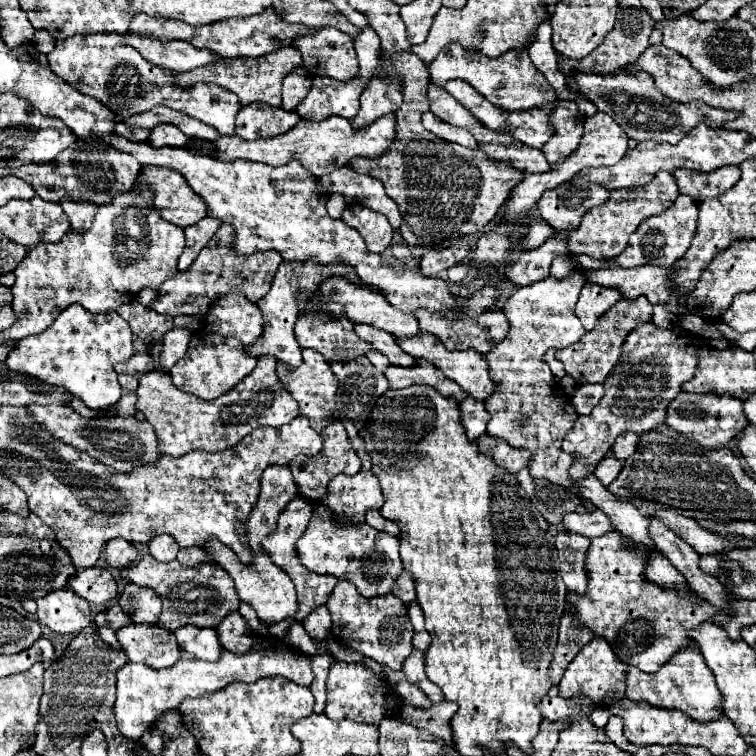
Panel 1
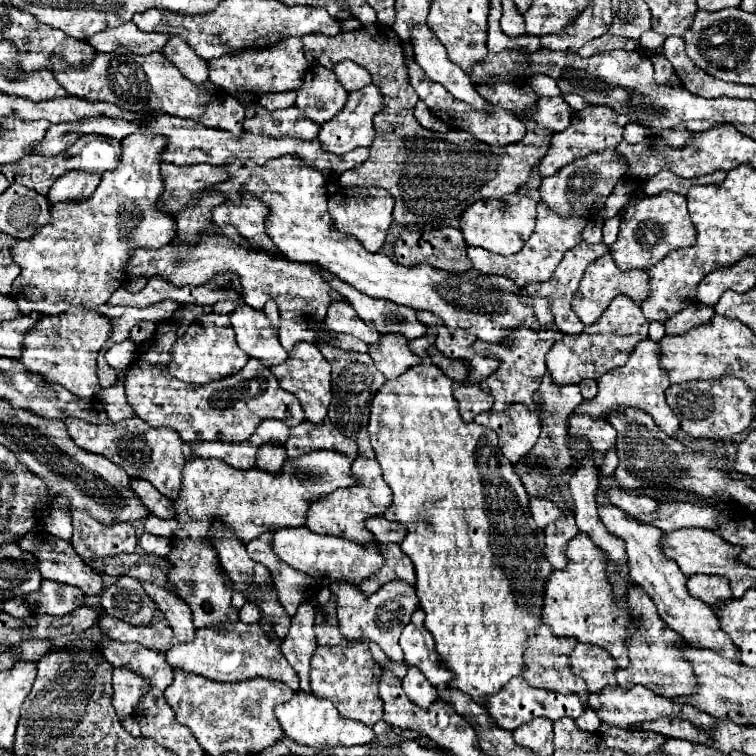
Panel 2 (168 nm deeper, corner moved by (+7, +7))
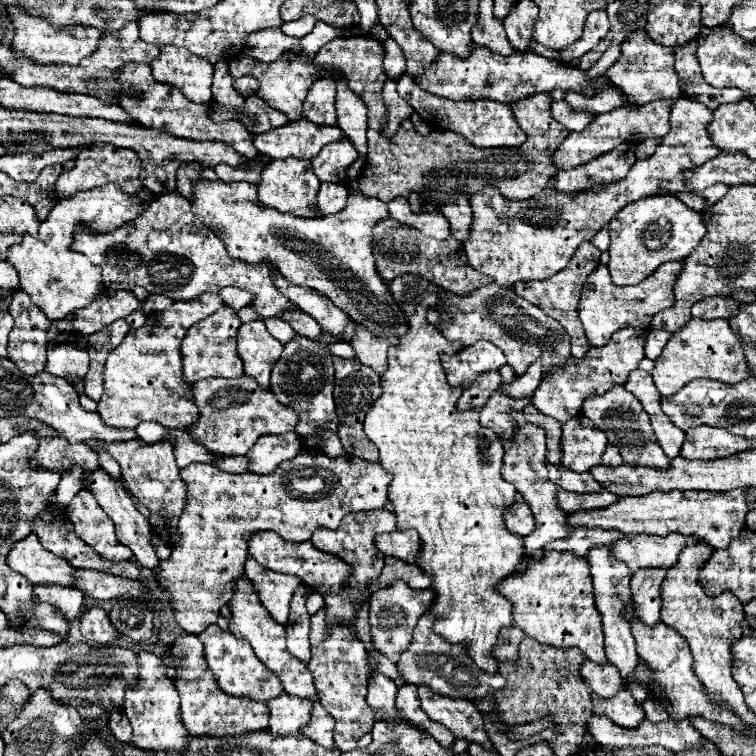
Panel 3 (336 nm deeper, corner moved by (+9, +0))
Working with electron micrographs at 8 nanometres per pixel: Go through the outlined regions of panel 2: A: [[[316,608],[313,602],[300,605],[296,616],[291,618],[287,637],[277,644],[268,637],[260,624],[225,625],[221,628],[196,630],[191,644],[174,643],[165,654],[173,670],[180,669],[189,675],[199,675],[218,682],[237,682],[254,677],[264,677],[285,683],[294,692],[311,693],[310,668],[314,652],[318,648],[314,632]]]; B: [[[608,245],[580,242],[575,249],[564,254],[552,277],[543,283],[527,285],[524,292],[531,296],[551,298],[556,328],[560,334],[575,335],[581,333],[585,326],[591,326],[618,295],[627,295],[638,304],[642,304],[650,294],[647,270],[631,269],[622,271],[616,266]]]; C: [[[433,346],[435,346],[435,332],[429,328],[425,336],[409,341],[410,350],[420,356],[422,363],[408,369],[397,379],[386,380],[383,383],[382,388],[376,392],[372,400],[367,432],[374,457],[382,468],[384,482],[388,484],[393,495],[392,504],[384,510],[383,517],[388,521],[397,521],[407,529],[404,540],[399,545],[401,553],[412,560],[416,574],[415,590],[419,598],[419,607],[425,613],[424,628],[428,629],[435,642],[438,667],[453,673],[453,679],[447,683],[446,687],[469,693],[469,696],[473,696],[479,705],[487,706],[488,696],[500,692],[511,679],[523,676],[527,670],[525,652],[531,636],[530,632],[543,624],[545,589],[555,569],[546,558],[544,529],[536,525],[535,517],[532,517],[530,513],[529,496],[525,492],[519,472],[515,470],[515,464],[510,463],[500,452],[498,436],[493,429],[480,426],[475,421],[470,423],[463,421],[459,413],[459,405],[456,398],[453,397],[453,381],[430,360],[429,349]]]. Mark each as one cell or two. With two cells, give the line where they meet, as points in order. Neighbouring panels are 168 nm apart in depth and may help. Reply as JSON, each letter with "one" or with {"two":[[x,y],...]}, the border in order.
{"A":{"two":[[281,644],[281,653],[295,670],[298,677],[299,689]]},"B":{"two":[[608,252],[600,256],[583,272],[570,301],[571,310],[585,325]]},"C":"one"}

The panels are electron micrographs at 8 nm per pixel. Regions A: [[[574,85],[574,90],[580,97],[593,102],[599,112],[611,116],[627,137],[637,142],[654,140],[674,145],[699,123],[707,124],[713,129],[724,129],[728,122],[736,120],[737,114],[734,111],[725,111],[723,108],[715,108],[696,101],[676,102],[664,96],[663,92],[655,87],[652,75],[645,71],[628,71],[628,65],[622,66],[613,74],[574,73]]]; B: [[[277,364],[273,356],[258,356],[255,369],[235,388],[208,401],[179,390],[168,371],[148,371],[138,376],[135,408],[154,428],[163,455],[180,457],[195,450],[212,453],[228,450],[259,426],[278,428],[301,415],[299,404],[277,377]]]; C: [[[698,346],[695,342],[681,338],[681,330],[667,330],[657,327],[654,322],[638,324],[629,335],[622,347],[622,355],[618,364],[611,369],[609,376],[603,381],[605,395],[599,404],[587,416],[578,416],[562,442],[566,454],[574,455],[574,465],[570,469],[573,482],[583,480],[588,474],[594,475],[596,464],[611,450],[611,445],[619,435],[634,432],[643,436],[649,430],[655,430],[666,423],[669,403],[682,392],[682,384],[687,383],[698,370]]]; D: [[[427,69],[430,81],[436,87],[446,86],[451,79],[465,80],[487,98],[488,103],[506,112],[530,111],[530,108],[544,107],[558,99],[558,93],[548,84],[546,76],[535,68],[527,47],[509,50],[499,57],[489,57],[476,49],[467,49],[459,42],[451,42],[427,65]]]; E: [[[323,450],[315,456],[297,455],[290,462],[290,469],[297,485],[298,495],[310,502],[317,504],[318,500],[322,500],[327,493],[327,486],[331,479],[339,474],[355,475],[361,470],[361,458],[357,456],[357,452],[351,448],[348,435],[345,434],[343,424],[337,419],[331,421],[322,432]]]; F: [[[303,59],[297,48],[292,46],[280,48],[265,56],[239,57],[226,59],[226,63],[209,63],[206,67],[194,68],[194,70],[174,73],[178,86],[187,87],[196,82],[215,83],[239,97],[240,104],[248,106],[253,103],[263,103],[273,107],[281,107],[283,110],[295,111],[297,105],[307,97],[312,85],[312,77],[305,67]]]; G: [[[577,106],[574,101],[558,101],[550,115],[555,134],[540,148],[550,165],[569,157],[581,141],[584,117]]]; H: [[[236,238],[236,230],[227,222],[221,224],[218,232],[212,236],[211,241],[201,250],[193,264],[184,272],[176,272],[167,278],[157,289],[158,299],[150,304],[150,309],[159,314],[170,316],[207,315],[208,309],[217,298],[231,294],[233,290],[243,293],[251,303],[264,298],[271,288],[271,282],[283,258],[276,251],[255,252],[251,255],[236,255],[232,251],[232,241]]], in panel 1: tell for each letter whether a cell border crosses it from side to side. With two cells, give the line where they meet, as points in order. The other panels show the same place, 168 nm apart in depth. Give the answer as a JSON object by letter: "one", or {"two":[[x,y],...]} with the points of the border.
{"A":"one","B":"one","C":"one","D":"one","E":"one","F":{"two":[[302,67],[296,68],[282,80],[280,106]]},"G":"one","H":"one"}

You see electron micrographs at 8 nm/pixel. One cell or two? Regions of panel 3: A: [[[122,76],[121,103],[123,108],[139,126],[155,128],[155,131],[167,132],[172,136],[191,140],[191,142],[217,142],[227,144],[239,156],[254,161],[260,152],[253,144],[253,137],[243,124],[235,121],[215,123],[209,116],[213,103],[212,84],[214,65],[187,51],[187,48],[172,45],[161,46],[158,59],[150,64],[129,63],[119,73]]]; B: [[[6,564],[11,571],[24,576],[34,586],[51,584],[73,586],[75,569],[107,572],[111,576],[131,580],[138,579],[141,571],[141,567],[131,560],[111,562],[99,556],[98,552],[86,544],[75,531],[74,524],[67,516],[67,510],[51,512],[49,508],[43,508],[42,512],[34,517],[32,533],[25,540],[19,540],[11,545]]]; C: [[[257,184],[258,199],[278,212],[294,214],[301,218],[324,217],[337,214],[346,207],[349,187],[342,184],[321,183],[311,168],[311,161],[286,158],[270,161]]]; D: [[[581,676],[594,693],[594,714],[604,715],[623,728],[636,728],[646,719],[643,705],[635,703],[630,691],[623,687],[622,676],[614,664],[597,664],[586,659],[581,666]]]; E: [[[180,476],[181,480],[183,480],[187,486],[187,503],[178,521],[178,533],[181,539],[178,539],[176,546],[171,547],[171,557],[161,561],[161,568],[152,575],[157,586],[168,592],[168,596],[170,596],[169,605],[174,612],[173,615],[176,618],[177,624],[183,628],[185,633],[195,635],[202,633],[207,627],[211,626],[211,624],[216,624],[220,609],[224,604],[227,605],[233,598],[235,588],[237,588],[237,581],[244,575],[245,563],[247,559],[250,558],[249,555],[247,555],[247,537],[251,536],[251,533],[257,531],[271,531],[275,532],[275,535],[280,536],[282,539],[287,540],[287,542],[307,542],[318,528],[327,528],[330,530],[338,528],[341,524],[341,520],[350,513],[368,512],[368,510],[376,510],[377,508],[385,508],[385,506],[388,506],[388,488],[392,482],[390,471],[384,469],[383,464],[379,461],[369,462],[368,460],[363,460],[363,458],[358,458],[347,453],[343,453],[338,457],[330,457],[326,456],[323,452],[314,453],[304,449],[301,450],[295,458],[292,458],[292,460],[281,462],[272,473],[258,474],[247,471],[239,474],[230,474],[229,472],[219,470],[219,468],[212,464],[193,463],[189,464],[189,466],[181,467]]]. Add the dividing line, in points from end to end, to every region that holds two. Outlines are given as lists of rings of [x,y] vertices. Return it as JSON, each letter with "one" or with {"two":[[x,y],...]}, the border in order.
{"A":{"two":[[149,64],[151,74],[158,81],[176,87],[188,99],[194,102],[209,105]]},"B":{"two":[[32,533],[47,551],[51,551],[63,558],[74,569]]},"C":{"two":[[321,183],[314,201],[315,216]]},"D":{"two":[[623,687],[610,697],[594,694]]},"E":"one"}

